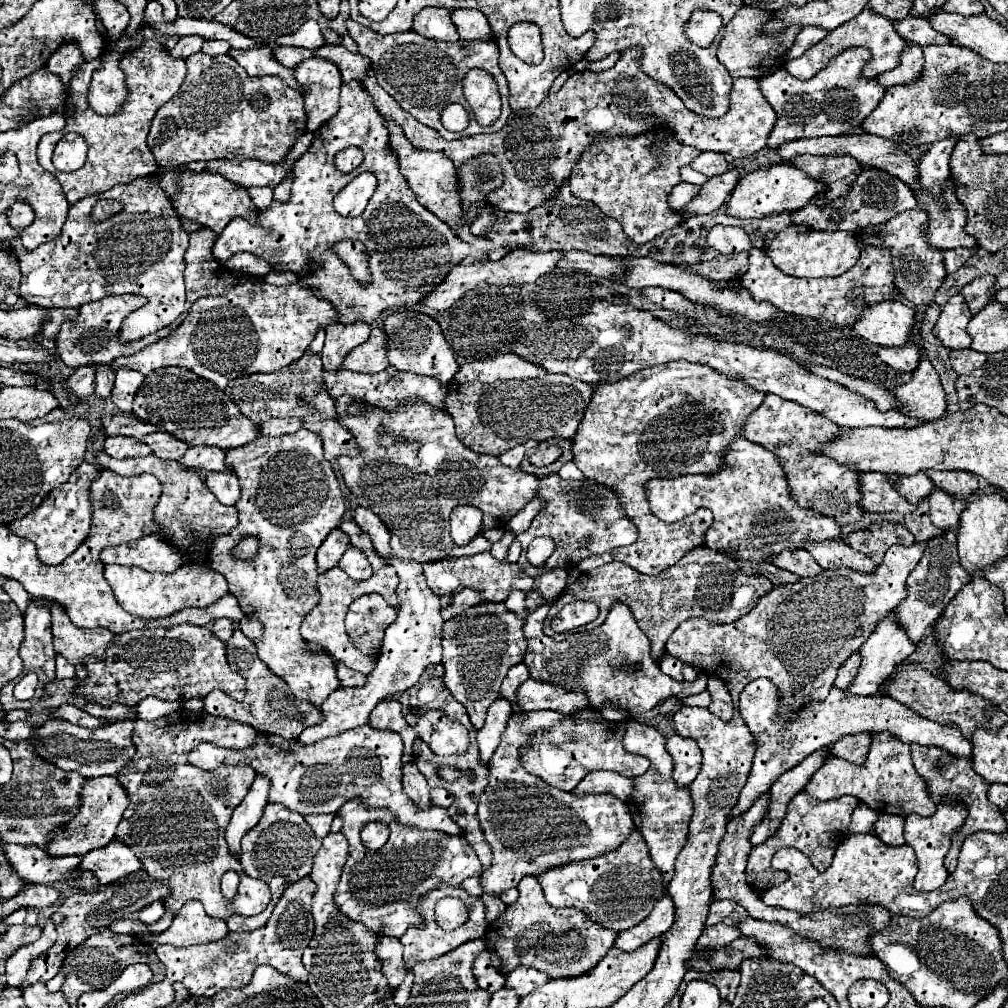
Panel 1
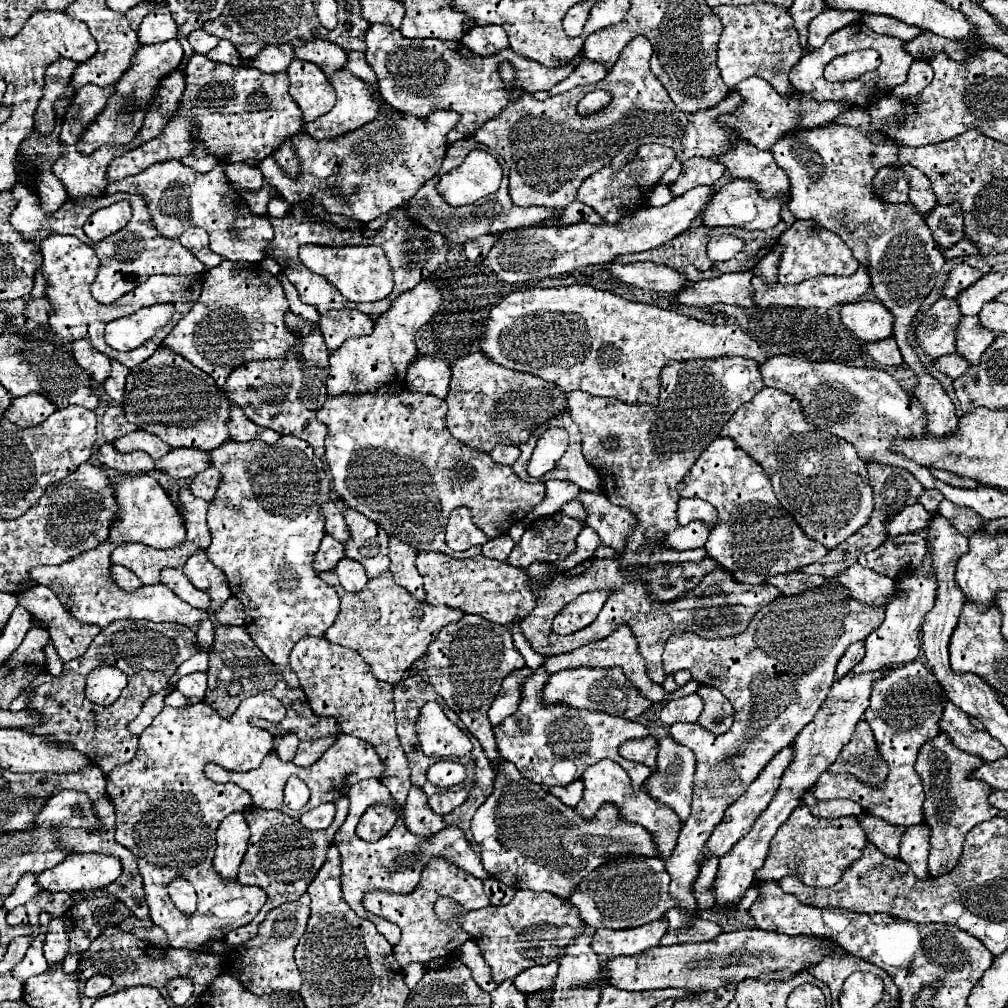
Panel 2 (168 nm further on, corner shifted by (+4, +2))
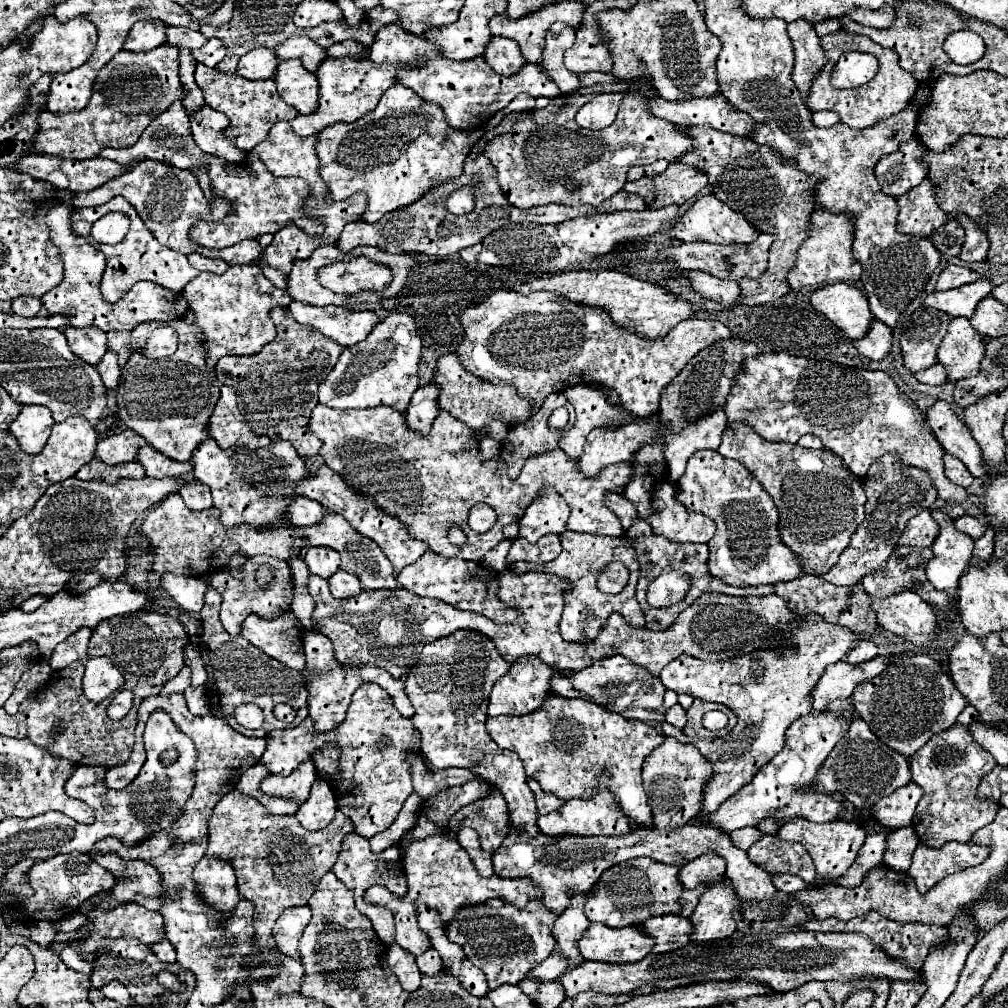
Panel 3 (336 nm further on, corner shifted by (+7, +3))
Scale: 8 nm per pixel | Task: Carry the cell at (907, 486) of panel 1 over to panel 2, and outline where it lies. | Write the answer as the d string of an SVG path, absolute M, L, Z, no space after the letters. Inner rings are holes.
M924 489L924 493L918 497L920 505L932 514L934 514L934 511L937 511L940 499L944 499L944 497L940 495L940 491L936 491L936 489Z

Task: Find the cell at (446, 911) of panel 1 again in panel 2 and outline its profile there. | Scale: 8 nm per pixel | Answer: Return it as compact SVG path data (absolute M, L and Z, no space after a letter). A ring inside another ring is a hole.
M516 891L514 899L508 905L502 907L484 907L484 909L476 909L476 911L466 911L462 913L462 907L458 903L454 903L448 897L440 897L434 903L434 913L440 921L450 921L452 917L456 917L456 923L464 927L466 933L470 933L470 937L478 943L486 963L492 967L492 977L496 983L504 981L504 979L512 979L516 977L520 971L534 967L534 965L548 965L550 961L558 961L560 953L564 951L564 945L568 945L568 941L574 941L576 937L580 937L580 933L586 929L586 923L578 917L574 905L568 905L568 901L552 895L552 893L536 893L536 891Z

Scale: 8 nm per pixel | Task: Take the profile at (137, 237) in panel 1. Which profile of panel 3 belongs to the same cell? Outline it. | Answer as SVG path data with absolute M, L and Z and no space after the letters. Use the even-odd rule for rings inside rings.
M113 198L109 204L105 206L97 206L97 208L81 208L81 210L73 210L73 230L83 236L83 238L89 238L91 236L91 226L93 222L97 222L101 216L109 214L109 212L123 212L125 216L129 216L131 220L131 226L129 226L129 232L127 236L115 244L115 246L107 246L103 244L101 252L107 256L107 270L103 274L103 280L101 280L101 292L103 292L103 298L107 302L117 302L121 300L123 294L127 294L135 282L139 280L151 280L167 290L175 290L175 292L181 292L187 282L191 282L195 276L199 276L199 270L195 270L187 258L181 254L181 252L175 252L163 244L159 244L153 234L145 228L143 220L137 216L135 208L125 200L125 198Z

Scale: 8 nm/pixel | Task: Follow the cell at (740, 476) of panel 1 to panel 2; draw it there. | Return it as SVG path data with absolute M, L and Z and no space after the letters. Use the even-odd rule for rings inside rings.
M716 437L702 451L702 457L698 457L694 467L680 481L678 493L680 493L680 497L704 499L716 507L718 523L712 527L712 531L708 535L706 551L714 561L722 563L724 569L732 571L732 575L738 581L758 585L758 583L764 583L772 573L796 571L796 569L800 569L800 565L820 561L828 553L828 549L820 541L810 539L802 531L802 527L794 521L794 517L784 507L780 507L780 503L772 491L770 477L764 471L764 467L760 467L758 461L754 461L748 453L744 453L744 449L738 449L730 437Z

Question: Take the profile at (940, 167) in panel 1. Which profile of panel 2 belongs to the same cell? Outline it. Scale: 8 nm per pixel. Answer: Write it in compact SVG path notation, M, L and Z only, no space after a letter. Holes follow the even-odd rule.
M936 203L936 209L932 209L926 215L926 223L928 223L936 243L944 249L952 247L956 241L960 241L964 237L962 209L958 203L950 203L950 205Z

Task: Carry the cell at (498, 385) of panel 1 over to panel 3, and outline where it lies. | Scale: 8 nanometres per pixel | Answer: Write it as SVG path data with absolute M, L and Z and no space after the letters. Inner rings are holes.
M445 354L437 360L433 382L439 386L439 398L437 398L439 408L447 410L457 420L465 422L471 430L483 428L493 418L503 418L509 422L517 420L519 424L527 420L529 400L521 400L509 386L485 384L483 380L477 380L473 374L465 374L465 368L461 368L461 362L457 360L455 354Z

